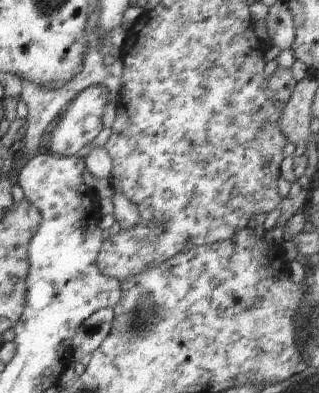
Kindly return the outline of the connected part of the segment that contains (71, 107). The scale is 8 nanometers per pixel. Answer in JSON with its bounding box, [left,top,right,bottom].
[48,84,112,156]

